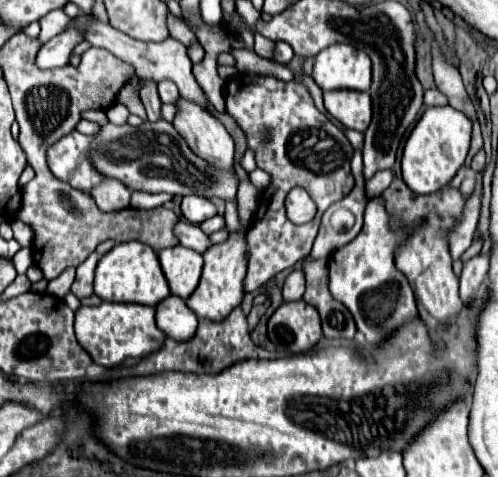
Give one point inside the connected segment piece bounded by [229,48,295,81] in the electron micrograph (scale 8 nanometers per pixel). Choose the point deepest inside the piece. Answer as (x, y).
(249, 62)

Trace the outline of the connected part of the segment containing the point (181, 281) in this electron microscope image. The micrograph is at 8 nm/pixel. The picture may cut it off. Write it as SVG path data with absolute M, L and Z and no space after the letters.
M177 245L171 249L159 251L159 263L167 277L171 293L179 295L181 299L187 299L199 283L203 255L199 255L197 251L191 251L183 245Z

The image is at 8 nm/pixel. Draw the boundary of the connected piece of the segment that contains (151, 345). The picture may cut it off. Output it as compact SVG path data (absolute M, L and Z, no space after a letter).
M103 301L97 307L81 305L75 311L75 335L91 359L103 367L121 365L127 357L145 357L163 345L165 333L155 325L155 309L135 303Z

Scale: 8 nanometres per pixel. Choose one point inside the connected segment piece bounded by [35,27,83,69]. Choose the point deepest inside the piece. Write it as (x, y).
(55, 53)

